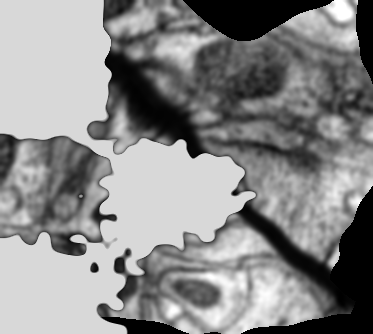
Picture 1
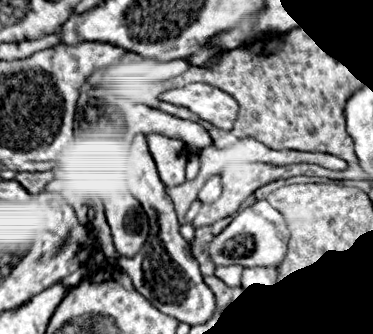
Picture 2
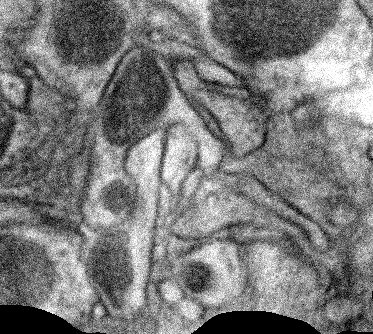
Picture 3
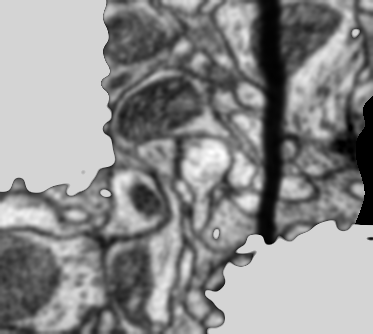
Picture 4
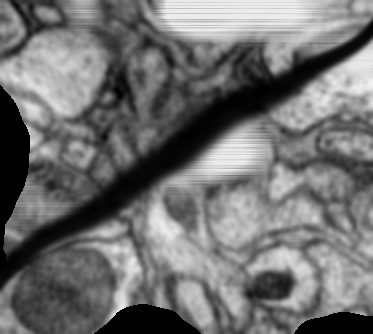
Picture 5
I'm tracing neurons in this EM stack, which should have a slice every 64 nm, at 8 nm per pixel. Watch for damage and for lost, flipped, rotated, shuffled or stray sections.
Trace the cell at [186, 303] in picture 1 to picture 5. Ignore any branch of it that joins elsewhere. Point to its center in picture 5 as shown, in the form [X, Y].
[283, 277]

